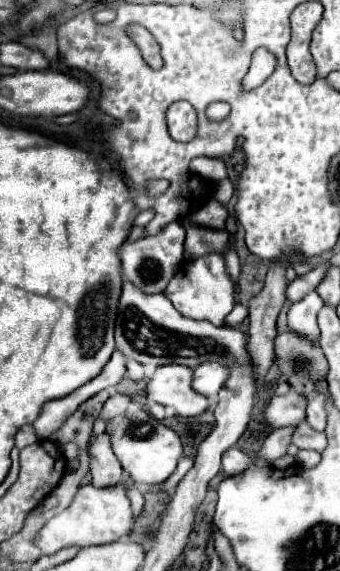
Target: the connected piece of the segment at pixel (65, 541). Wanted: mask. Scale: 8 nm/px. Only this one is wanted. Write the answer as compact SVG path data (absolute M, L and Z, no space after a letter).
M89 483L89 485L79 487L73 503L65 511L61 511L59 515L55 515L53 519L45 523L45 527L39 531L37 545L45 555L53 555L59 549L65 549L71 545L75 547L105 545L105 543L119 541L121 537L133 533L133 525L135 525L135 517L133 517L131 501L127 499L123 485L97 489Z

